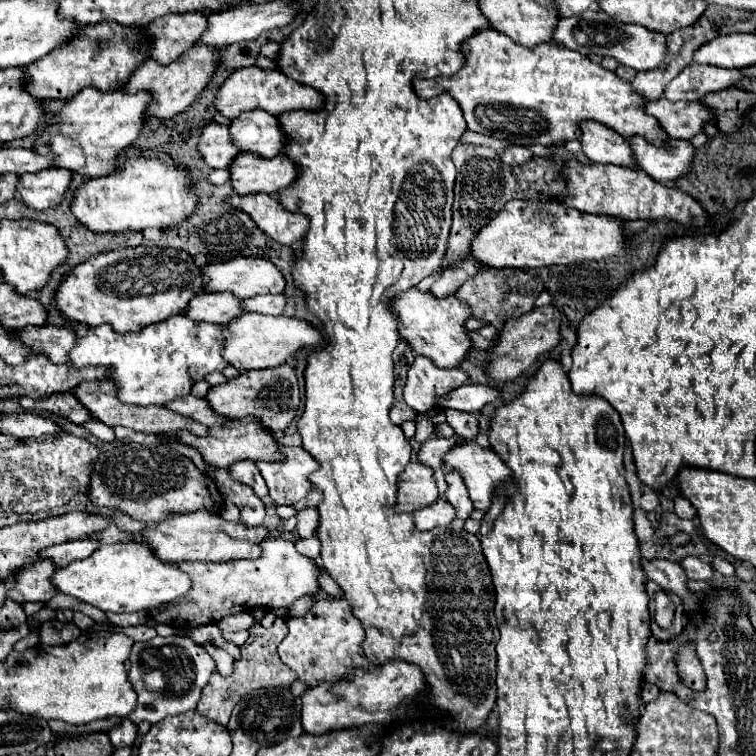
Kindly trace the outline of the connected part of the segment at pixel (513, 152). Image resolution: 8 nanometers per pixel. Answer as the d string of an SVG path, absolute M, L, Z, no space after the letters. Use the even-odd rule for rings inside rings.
M510 146L508 150L504 150L500 154L500 160L504 164L510 164L510 166L520 166L522 162L526 162L530 158L532 158L532 152L526 150L526 148L522 148L522 146Z

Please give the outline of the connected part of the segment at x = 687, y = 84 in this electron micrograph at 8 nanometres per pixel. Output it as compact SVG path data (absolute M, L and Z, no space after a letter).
M690 64L682 70L668 86L668 100L702 100L710 92L732 88L736 80L740 80L740 70L716 68L708 64Z

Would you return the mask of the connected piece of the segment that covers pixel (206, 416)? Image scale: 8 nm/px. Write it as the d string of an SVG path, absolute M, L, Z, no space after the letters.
M186 396L186 398L176 398L174 402L166 402L166 408L172 412L178 412L182 416L188 416L204 426L222 426L228 418L222 418L220 414L216 414L214 410L210 410L210 406L206 406L208 402L204 402L204 398L196 398L196 396Z

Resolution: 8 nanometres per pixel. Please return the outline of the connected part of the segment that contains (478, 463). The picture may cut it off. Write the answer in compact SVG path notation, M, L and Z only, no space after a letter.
M464 440L458 446L450 448L446 458L442 460L442 466L444 466L446 472L456 470L460 474L460 478L466 482L466 488L468 488L470 500L474 504L474 510L490 508L490 498L496 492L496 488L500 484L504 484L508 478L512 478L512 472L506 468L506 464L500 460L500 456L494 454L494 450L490 450L490 448L478 446L474 440L470 440L470 442Z

